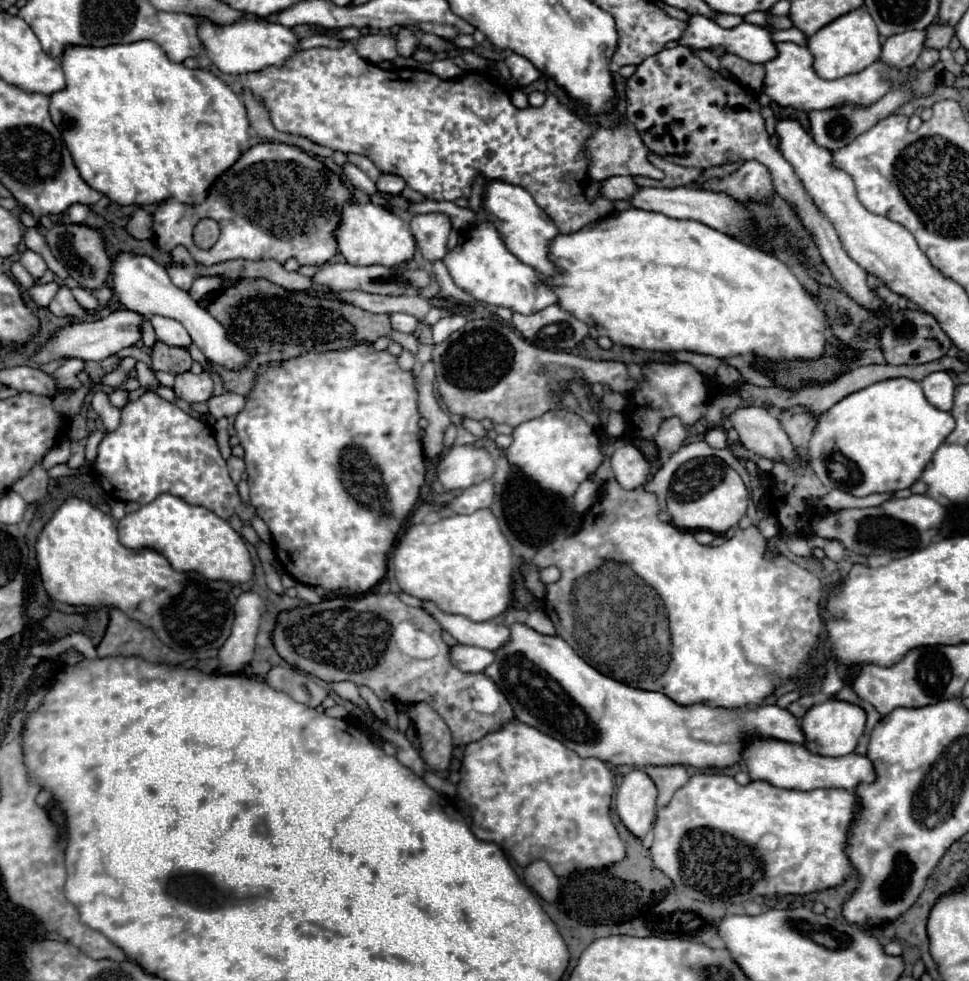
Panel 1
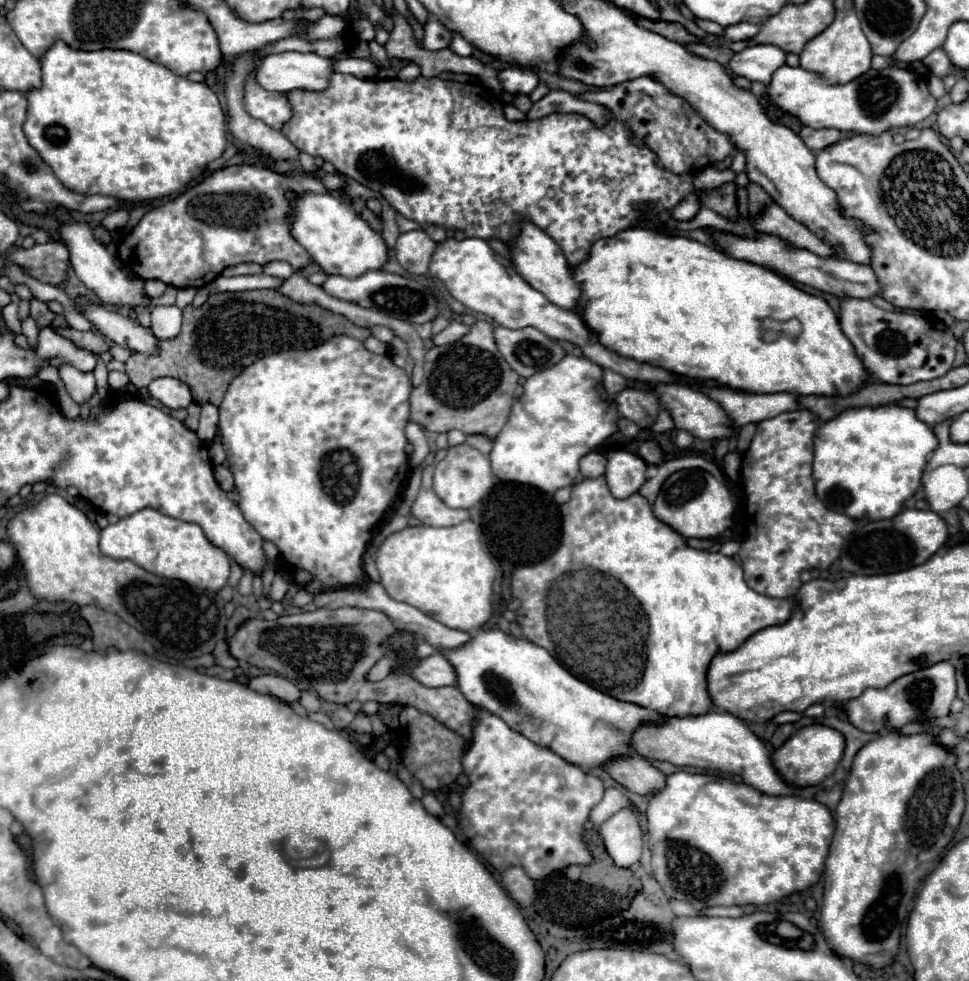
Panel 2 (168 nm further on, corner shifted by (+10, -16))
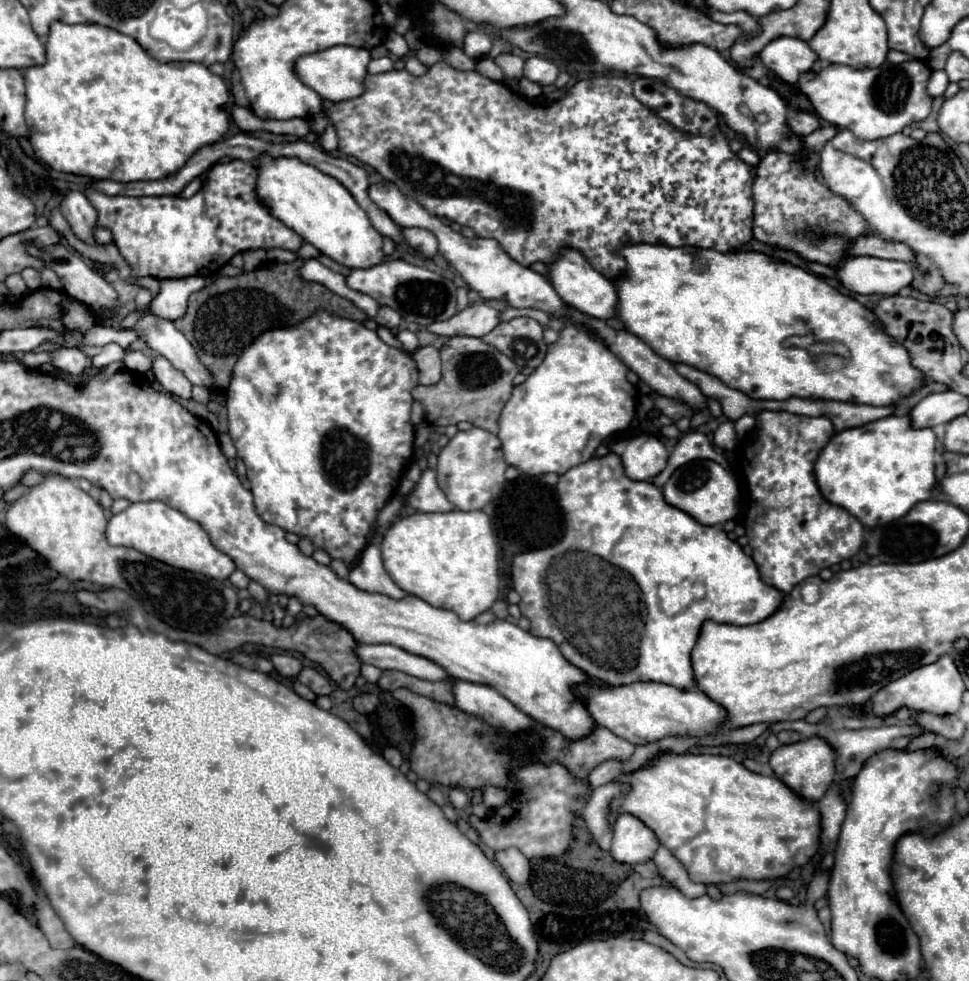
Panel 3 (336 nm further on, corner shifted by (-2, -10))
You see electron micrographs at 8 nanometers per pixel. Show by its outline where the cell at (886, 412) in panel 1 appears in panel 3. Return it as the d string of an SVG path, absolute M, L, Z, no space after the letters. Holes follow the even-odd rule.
M888 416L882 420L870 422L866 426L848 428L834 434L834 438L828 442L828 446L820 452L816 460L816 466L814 466L816 484L828 502L852 512L852 516L858 518L864 526L868 528L884 526L908 514L908 510L916 502L924 502L932 496L932 488L936 484L934 450L936 450L936 434L930 428L914 430L908 416L904 418Z

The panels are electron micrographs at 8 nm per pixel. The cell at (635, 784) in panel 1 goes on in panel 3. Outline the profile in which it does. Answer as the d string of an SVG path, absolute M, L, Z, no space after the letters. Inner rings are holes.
M620 814L614 824L610 854L624 864L642 864L652 860L660 840L632 814Z

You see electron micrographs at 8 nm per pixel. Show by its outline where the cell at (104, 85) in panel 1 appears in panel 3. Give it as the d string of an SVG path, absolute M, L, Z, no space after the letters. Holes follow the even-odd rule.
M52 22L48 40L46 40L46 62L42 66L28 66L24 68L24 84L26 84L26 124L30 130L30 144L34 148L34 154L44 160L50 168L60 170L60 172L70 172L70 174L80 174L80 176L90 176L90 178L108 178L108 180L118 180L118 182L134 182L134 180L160 180L168 174L174 174L180 170L186 160L202 146L218 142L226 130L228 130L228 112L226 112L226 102L230 98L228 86L224 80L216 74L212 74L204 64L198 62L168 62L162 64L154 60L136 40L128 38L126 34L120 34L112 28L98 26L98 24L78 24L70 26L64 22Z

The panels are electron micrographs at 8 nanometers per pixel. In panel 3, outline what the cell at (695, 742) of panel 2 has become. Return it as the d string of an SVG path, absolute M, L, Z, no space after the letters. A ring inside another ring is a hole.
M592 678L592 682L574 684L572 694L586 704L588 714L598 726L612 730L616 736L632 742L634 746L650 744L670 734L716 734L720 722L724 722L724 708L716 706L716 702L712 702L702 690L696 688L680 690L662 682L634 682L624 686L610 686L598 678Z

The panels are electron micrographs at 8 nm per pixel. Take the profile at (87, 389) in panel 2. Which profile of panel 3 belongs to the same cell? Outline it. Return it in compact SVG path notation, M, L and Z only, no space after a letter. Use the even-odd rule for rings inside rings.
M58 346L56 350L50 350L50 358L58 370L64 370L68 374L80 374L88 366L88 358L78 348Z

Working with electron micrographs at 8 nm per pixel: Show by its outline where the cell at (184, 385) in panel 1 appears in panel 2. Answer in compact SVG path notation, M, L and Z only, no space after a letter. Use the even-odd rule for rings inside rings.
M160 378L148 386L150 394L170 410L182 410L192 404L192 392L188 384L176 378Z

